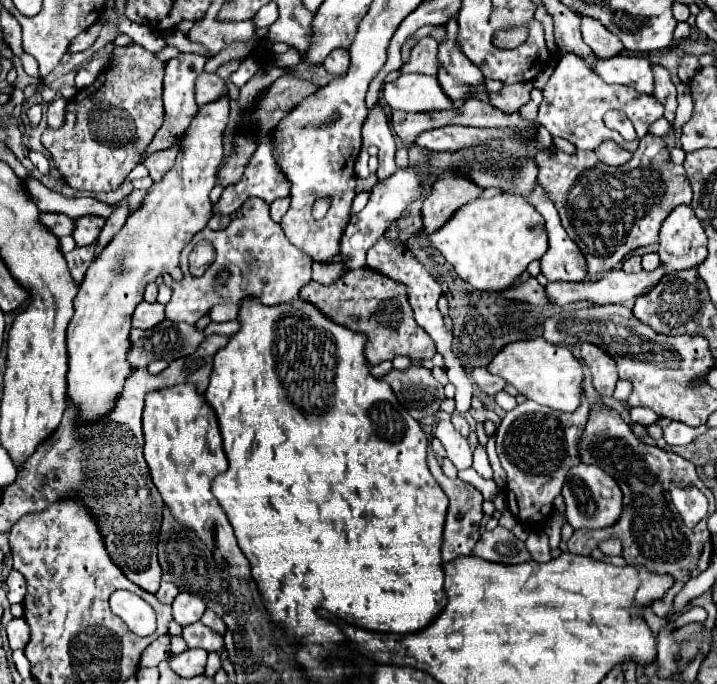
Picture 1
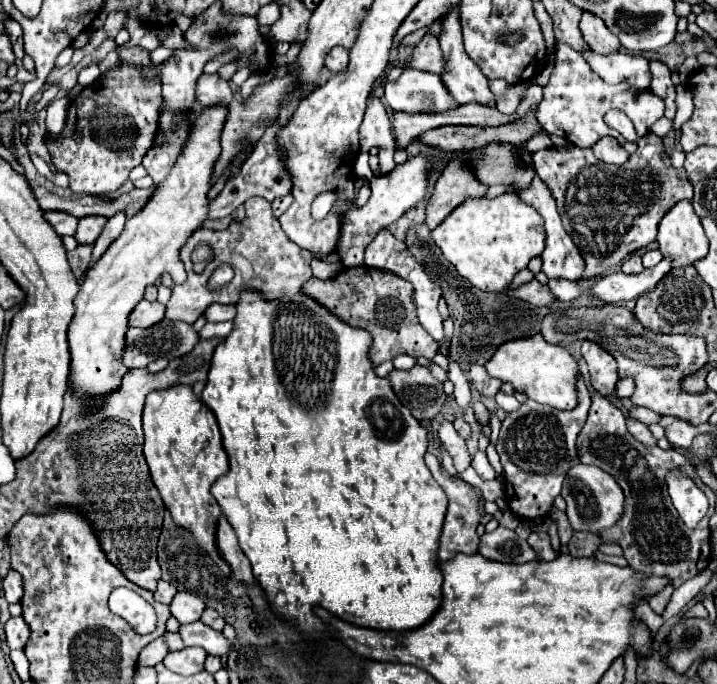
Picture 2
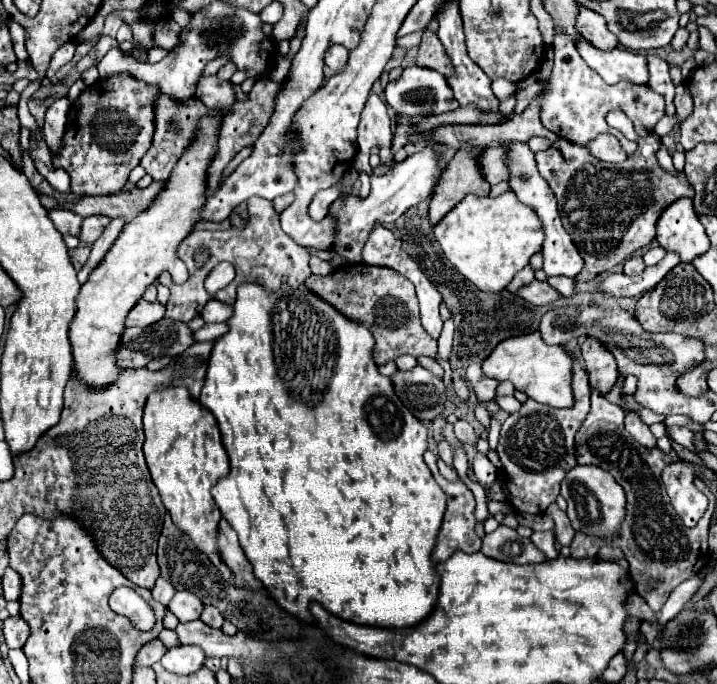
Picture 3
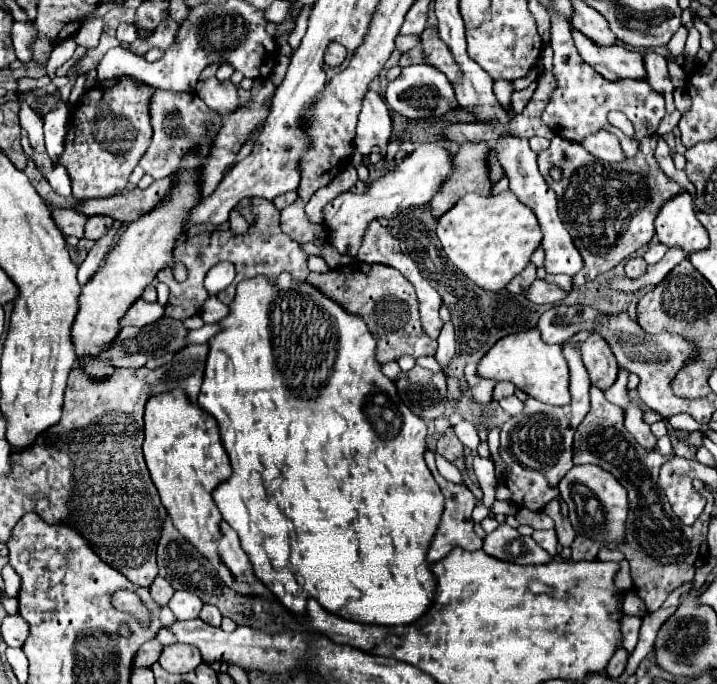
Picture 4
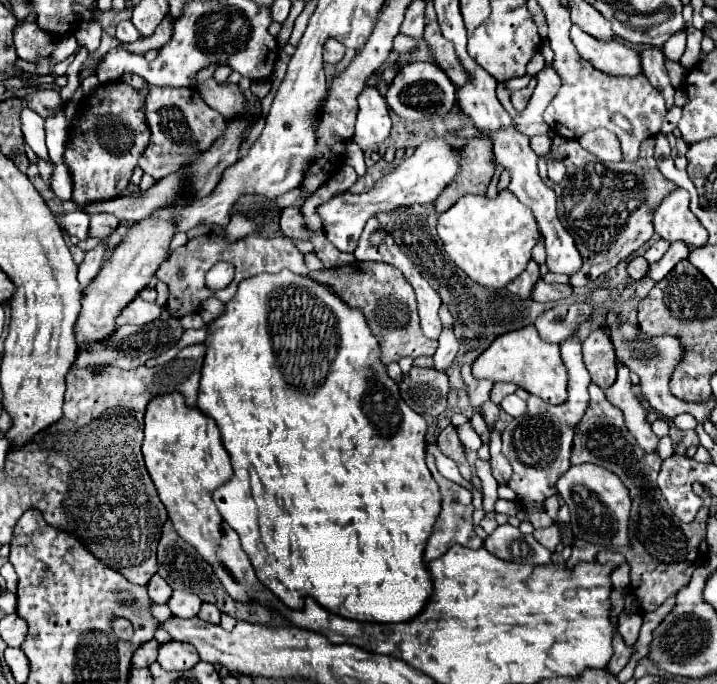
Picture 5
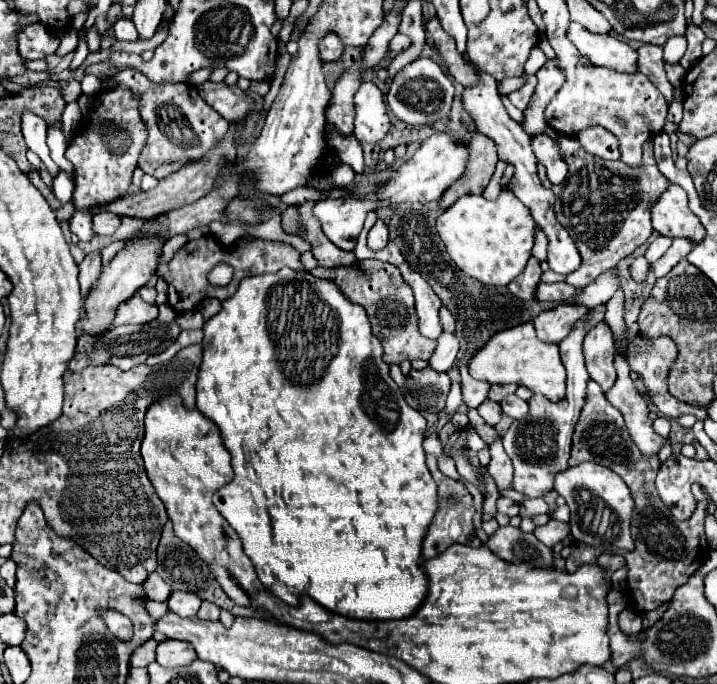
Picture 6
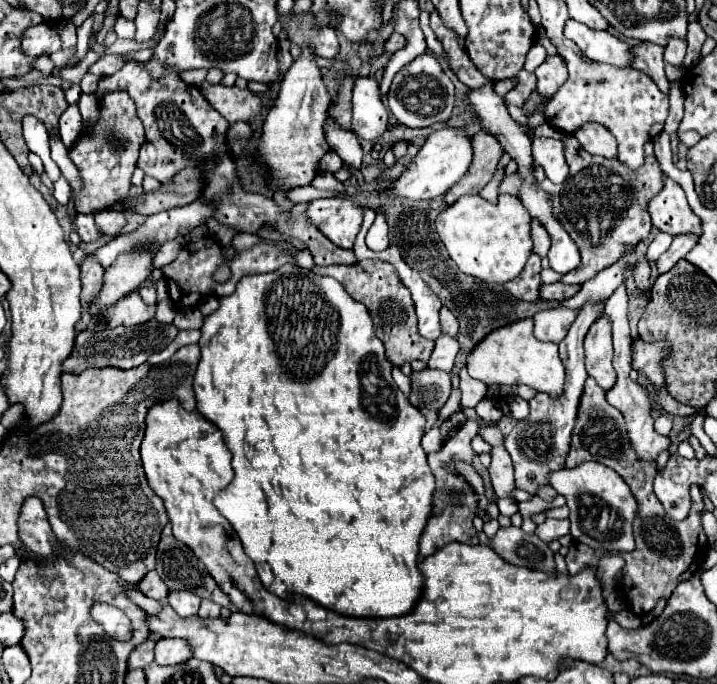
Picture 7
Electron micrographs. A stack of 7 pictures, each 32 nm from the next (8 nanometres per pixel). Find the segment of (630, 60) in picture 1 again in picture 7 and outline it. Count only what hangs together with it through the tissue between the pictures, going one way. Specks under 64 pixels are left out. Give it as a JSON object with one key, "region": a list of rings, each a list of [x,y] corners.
{"region":[[[568,20],[564,26],[564,36],[574,40],[584,56],[614,64],[614,66],[630,66],[630,46],[612,36],[608,30],[596,32],[596,28],[588,28],[586,24],[580,24],[576,20]]]}

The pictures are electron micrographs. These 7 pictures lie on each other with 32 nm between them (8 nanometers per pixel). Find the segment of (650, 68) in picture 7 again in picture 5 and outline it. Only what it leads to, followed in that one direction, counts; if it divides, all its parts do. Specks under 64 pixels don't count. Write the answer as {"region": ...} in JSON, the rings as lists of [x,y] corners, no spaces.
{"region":[[[646,46],[640,52],[640,64],[642,64],[642,74],[650,80],[650,84],[654,88],[660,90],[660,94],[666,98],[666,106],[672,108],[674,104],[674,88],[668,80],[666,68],[664,68],[664,54],[658,48]]]}

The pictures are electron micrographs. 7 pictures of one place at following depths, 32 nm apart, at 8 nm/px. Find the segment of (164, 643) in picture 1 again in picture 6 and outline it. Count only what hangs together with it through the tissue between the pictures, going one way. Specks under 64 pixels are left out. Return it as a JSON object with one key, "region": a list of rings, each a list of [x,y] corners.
{"region":[[[148,640],[148,642],[144,642],[140,648],[136,648],[136,652],[132,654],[130,666],[132,666],[132,668],[138,668],[138,666],[148,666],[150,662],[154,662],[154,658],[156,658],[154,650],[156,650],[156,646],[158,646],[156,640]]]}

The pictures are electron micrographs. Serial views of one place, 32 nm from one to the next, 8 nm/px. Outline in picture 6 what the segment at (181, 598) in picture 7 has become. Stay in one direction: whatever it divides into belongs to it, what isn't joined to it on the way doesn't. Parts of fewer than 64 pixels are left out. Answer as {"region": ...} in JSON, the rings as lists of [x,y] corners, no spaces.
{"region":[[[176,590],[176,592],[170,594],[166,604],[178,616],[190,618],[190,616],[196,616],[196,612],[200,608],[200,598],[194,592],[180,592],[180,590]]]}

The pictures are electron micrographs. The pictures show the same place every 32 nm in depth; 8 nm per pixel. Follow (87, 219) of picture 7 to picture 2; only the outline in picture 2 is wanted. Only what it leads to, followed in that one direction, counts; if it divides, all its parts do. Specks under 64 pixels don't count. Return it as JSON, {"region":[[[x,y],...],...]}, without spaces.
{"region":[[[46,212],[44,218],[54,226],[54,230],[56,230],[60,236],[76,234],[76,224],[80,222],[80,218],[68,216],[68,212]]]}

